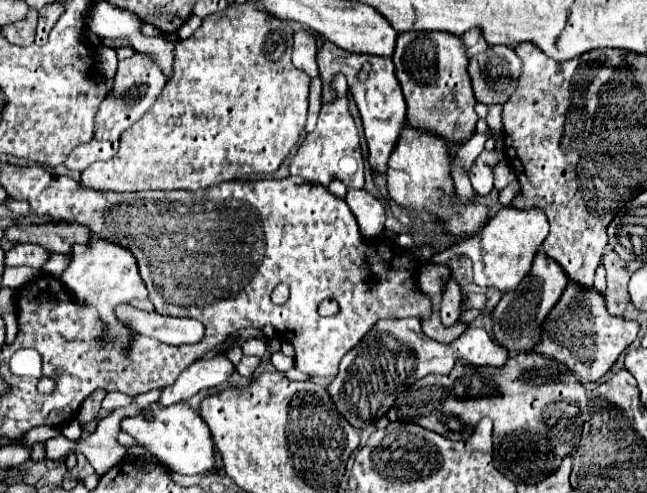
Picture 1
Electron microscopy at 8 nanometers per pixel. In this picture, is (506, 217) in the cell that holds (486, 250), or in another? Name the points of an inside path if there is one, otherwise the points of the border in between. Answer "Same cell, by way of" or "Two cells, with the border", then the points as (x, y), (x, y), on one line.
Same cell, by way of (488, 236)

